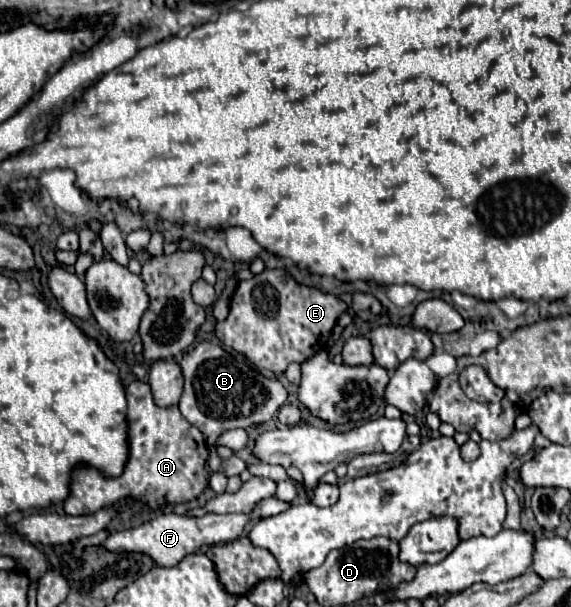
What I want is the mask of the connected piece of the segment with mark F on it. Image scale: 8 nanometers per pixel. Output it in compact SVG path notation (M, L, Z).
M273 495L269 499L263 499L249 515L241 515L241 513L237 513L237 515L233 515L233 513L227 513L227 515L205 513L201 517L189 517L189 515L185 517L185 515L177 515L177 513L159 513L157 517L143 521L139 527L117 531L117 533L109 535L107 541L101 543L101 547L107 549L107 551L113 551L113 553L121 553L121 551L143 553L143 555L149 555L155 561L155 565L159 565L159 567L175 567L185 555L195 553L203 545L211 547L211 545L227 543L227 541L233 541L233 539L241 537L243 527L247 525L247 521L251 517L271 517L271 515L277 515L285 509L289 509L289 503L283 503Z

